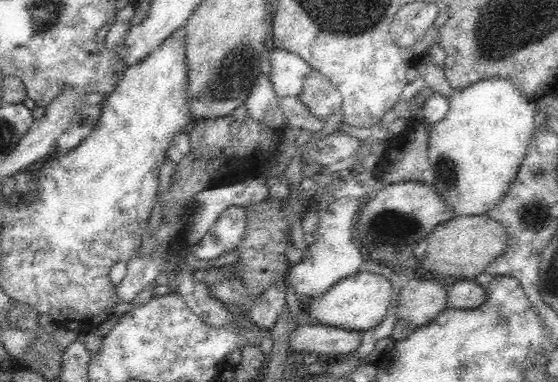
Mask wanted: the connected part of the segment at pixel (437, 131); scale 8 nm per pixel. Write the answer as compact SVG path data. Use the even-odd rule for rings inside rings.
M482 79L464 89L455 90L449 98L446 117L428 126L429 164L434 172L433 188L455 211L455 215L482 215L494 207L514 181L526 151L536 138L534 116L536 102L526 99L507 79Z

